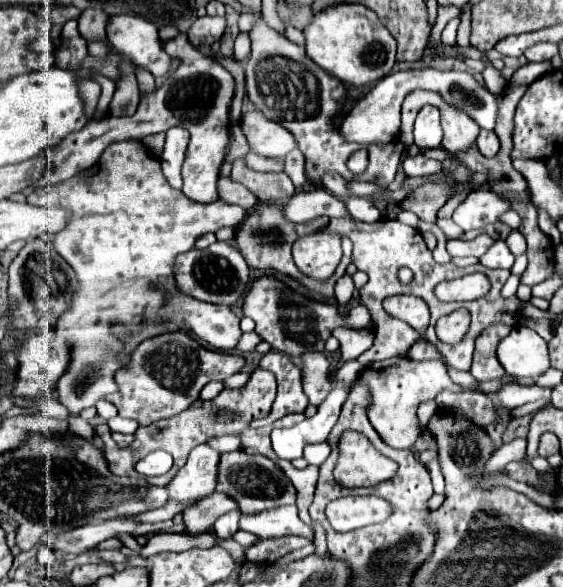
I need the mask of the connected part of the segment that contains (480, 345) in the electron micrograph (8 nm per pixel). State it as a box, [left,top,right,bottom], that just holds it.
[469,324,511,382]

